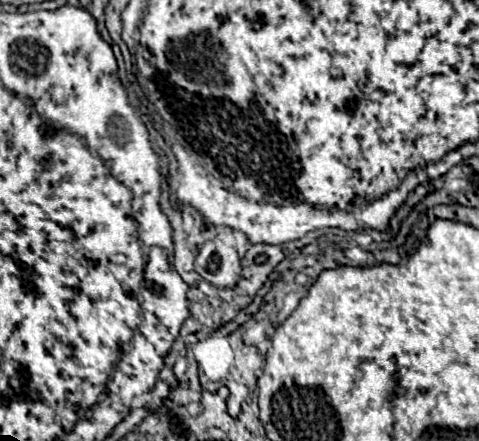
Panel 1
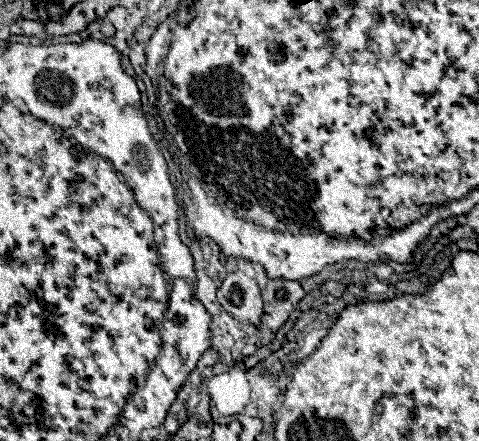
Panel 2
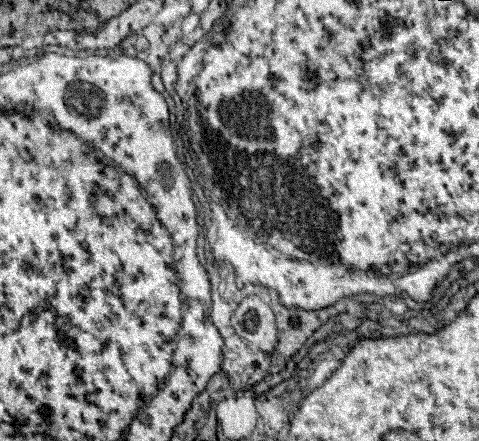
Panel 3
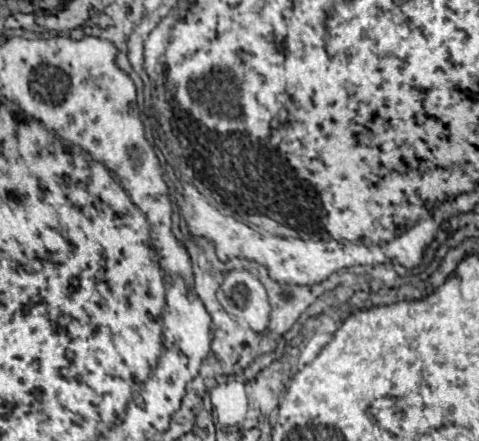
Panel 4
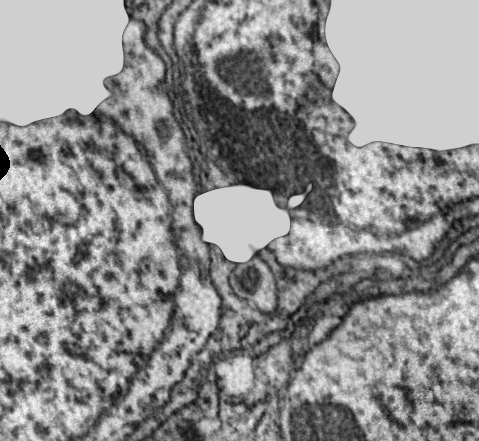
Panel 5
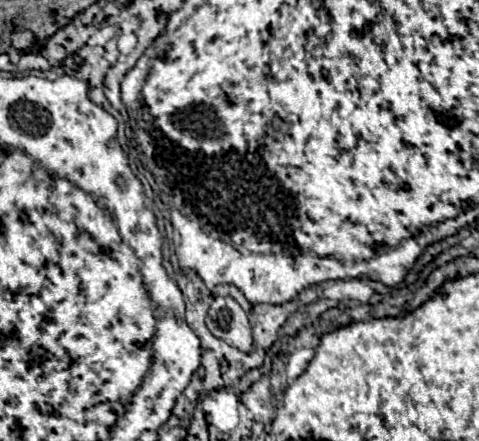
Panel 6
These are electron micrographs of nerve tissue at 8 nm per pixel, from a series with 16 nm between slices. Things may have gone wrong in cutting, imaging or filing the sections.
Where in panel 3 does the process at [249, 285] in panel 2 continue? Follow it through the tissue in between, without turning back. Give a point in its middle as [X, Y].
[252, 320]

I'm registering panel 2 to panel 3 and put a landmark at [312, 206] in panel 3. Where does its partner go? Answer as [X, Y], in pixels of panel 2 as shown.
[289, 177]

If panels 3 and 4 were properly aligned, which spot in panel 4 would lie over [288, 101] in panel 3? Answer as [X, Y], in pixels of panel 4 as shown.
[258, 76]

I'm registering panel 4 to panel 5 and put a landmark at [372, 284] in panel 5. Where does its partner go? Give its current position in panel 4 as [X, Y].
[365, 297]

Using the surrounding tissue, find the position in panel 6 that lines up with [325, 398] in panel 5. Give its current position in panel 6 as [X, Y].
[308, 432]

